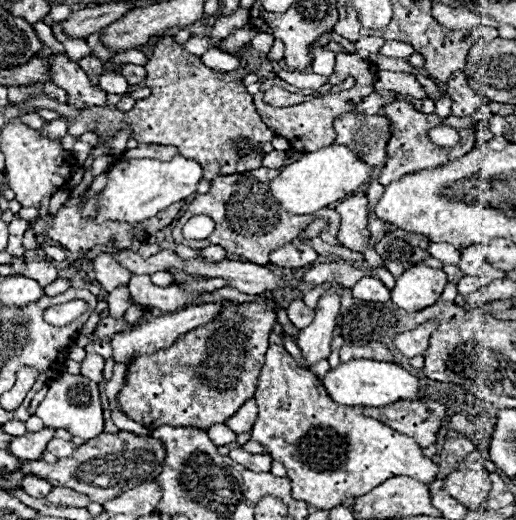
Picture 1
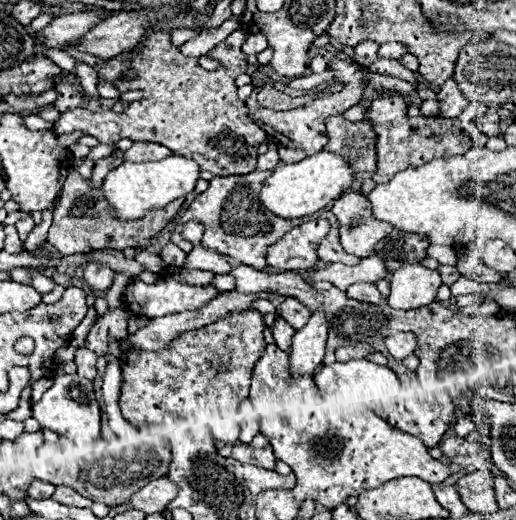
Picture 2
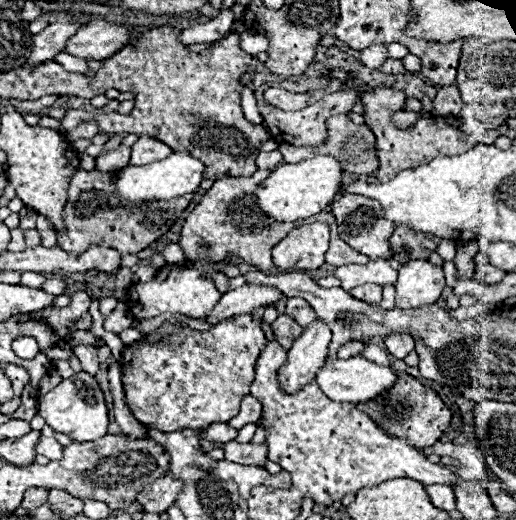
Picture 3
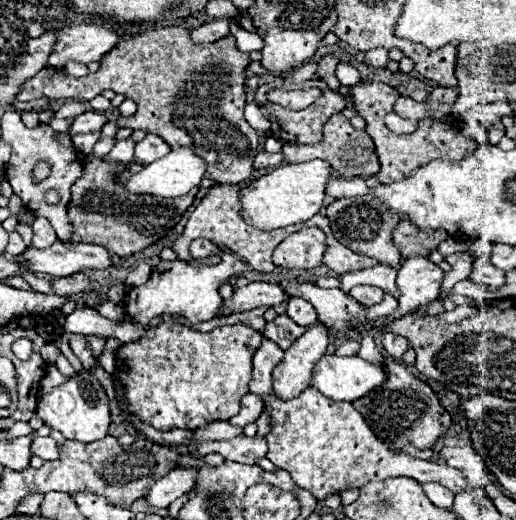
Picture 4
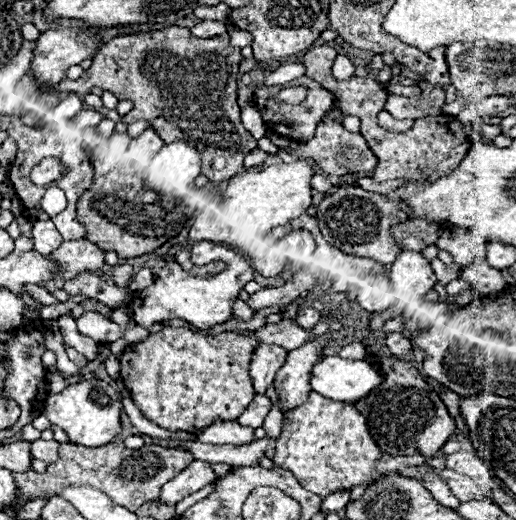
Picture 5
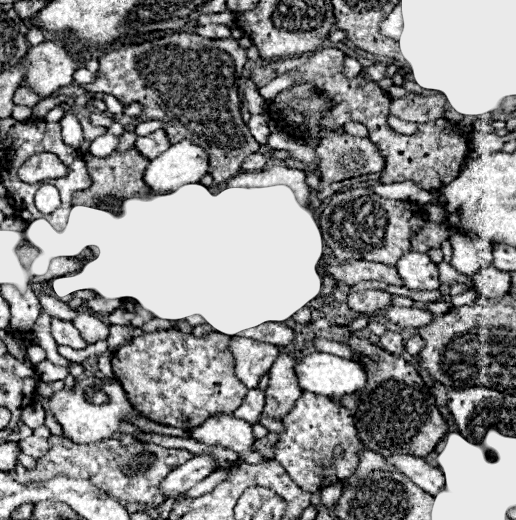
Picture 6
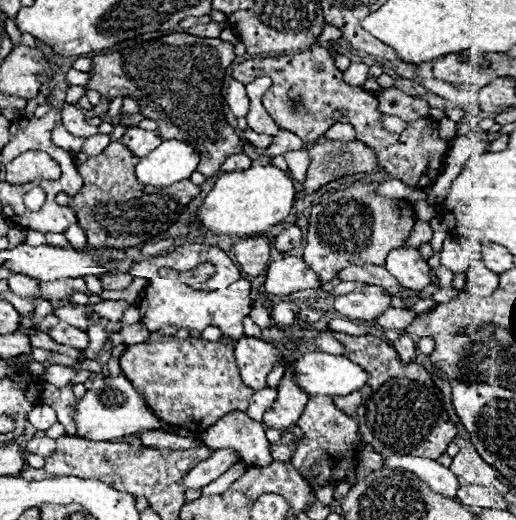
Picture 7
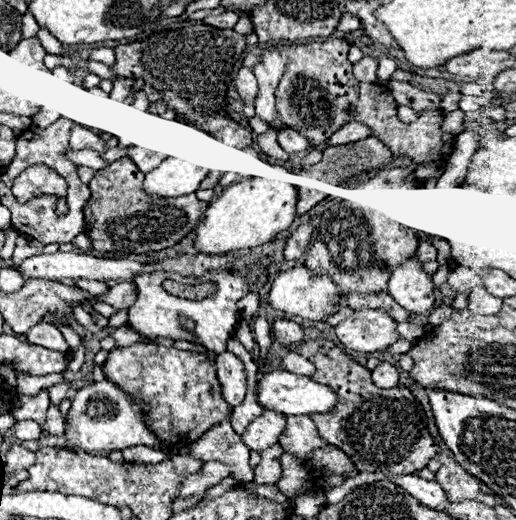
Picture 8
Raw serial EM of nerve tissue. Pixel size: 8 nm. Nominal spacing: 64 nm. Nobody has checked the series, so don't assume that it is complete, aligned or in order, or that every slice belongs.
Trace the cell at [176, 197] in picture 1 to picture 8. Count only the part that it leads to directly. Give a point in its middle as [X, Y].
[179, 176]

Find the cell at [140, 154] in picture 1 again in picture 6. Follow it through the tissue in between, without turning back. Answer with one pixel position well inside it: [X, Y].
[152, 146]

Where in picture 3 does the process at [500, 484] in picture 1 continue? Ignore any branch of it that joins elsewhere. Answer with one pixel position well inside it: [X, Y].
[503, 503]

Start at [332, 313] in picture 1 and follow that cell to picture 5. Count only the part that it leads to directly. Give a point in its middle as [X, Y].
[292, 382]

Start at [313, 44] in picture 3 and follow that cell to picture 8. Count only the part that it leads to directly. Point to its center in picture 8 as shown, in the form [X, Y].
[303, 5]

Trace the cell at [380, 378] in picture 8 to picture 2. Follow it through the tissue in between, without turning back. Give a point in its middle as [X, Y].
[403, 345]

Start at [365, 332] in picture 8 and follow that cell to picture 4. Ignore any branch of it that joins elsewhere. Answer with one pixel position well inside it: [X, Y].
[368, 296]

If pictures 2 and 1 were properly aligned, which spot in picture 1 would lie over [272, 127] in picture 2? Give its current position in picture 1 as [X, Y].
[277, 126]

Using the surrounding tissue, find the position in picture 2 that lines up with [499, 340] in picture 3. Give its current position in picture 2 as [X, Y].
[494, 342]

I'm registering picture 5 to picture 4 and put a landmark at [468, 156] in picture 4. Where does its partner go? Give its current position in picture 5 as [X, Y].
[462, 153]

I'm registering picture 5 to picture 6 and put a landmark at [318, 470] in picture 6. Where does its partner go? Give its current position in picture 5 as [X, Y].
[324, 473]

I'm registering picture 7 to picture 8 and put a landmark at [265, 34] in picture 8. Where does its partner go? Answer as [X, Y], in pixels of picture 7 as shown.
[250, 44]

